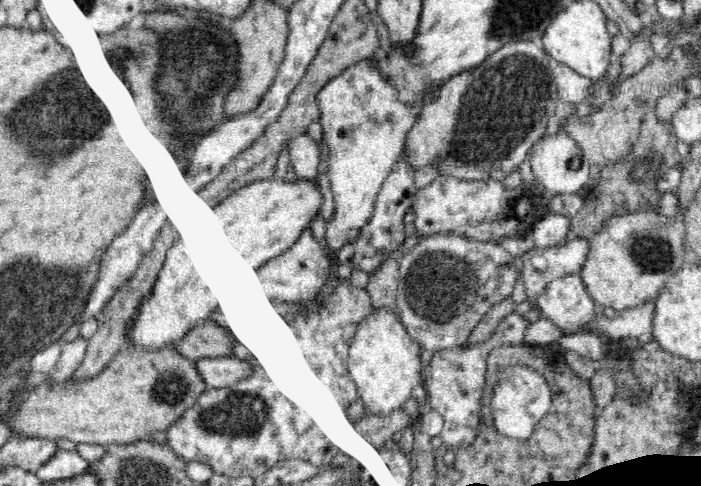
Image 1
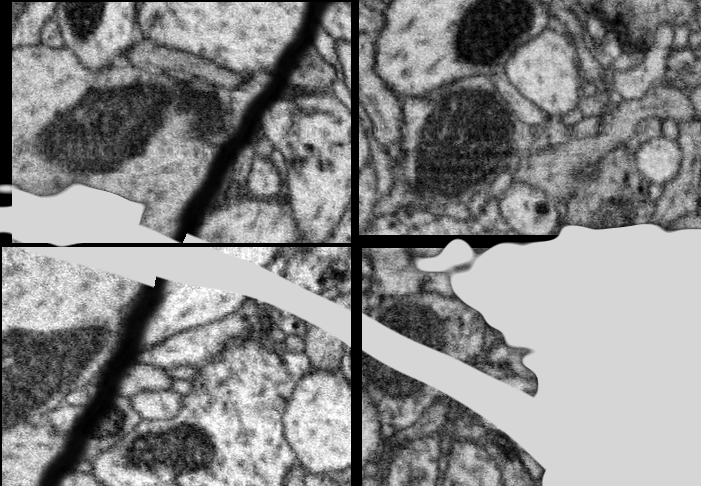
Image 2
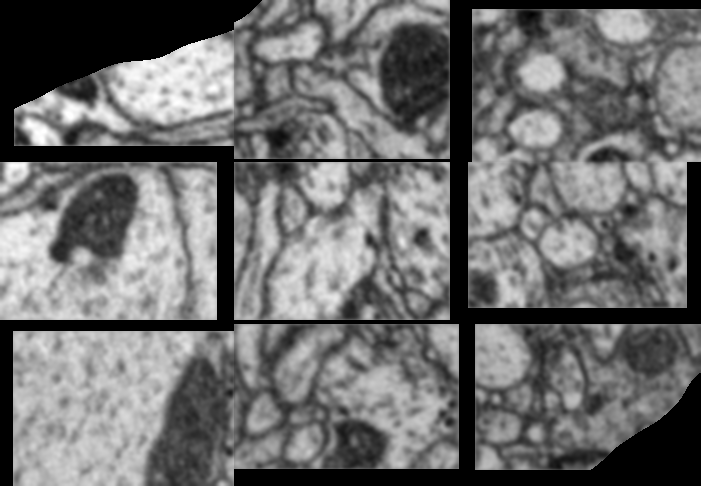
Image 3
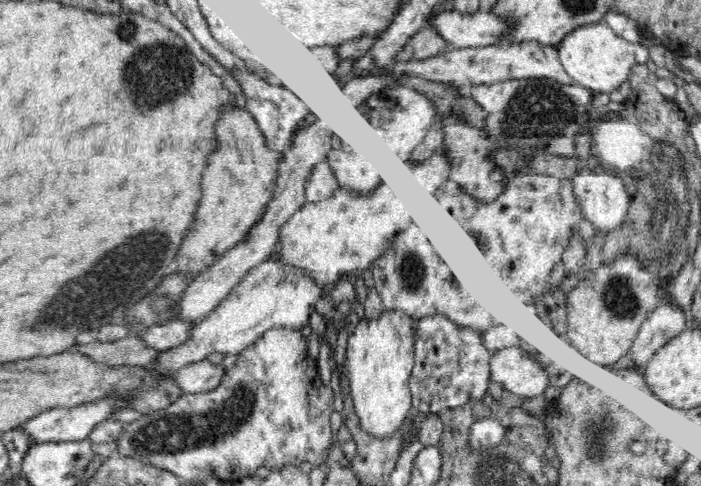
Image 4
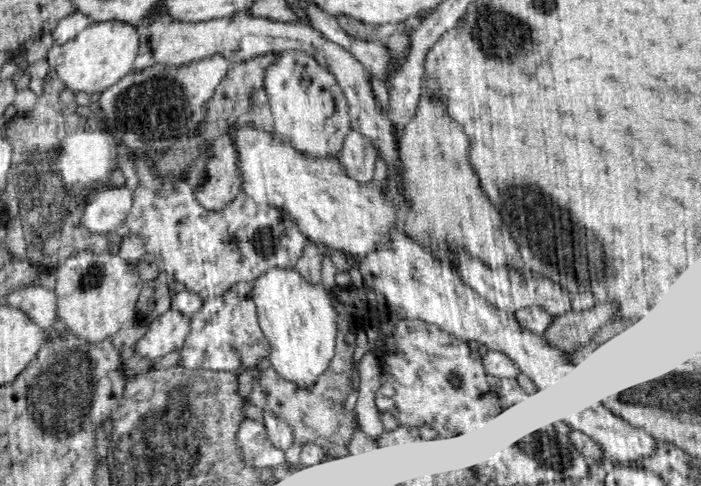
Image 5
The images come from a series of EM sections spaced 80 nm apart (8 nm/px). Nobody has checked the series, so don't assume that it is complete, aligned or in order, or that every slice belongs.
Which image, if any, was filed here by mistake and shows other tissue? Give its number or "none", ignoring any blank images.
none

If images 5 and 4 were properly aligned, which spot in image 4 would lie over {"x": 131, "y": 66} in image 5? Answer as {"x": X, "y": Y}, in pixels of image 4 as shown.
{"x": 565, "y": 69}

